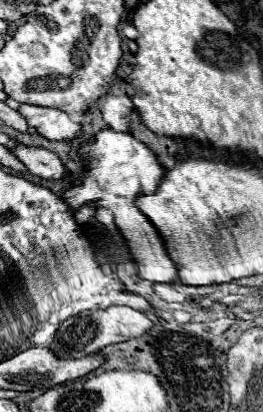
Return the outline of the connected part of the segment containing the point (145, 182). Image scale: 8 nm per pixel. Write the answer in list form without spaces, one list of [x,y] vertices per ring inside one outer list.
[[[100,130],[96,134],[96,140],[82,144],[80,154],[90,160],[90,166],[86,166],[82,182],[74,184],[70,182],[68,190],[64,192],[64,200],[68,202],[70,210],[80,210],[84,204],[94,204],[96,208],[110,208],[114,212],[116,226],[124,234],[130,254],[136,262],[138,276],[150,282],[172,282],[178,284],[178,268],[174,260],[168,256],[168,250],[164,246],[162,236],[156,232],[156,226],[136,208],[136,196],[152,194],[160,186],[160,180],[164,178],[166,168],[160,164],[154,150],[134,138],[130,132],[116,132],[116,130]]]

